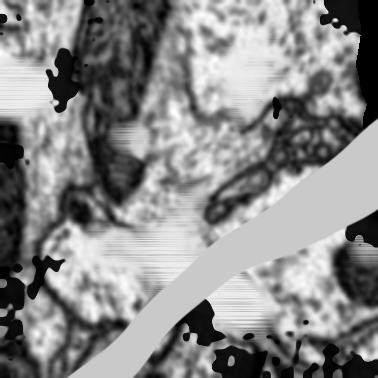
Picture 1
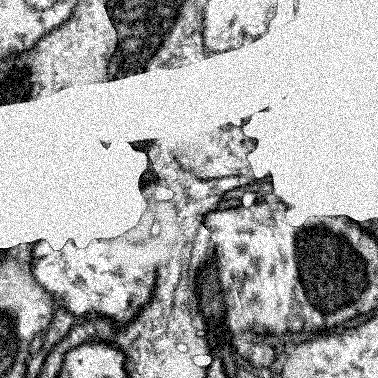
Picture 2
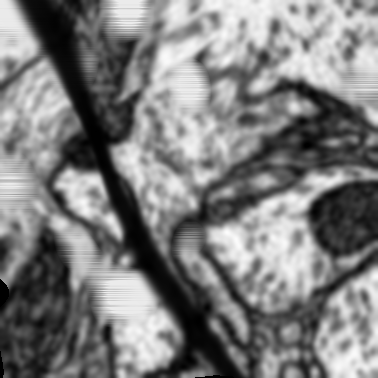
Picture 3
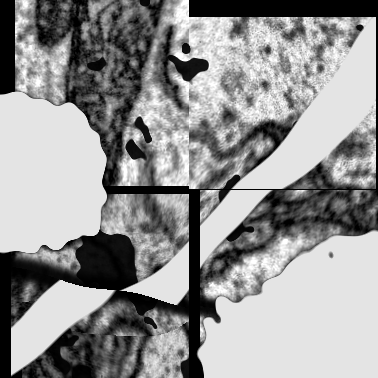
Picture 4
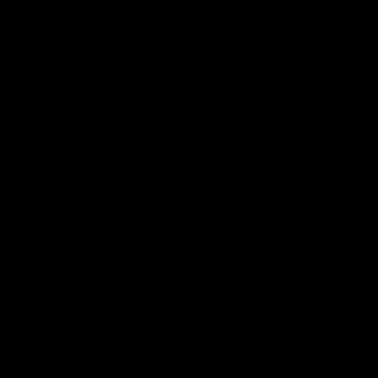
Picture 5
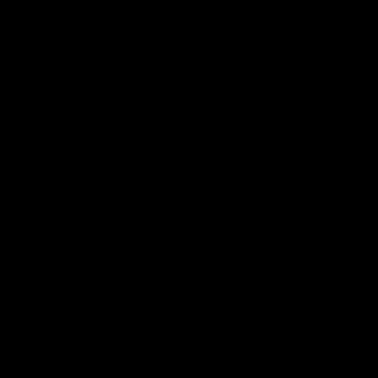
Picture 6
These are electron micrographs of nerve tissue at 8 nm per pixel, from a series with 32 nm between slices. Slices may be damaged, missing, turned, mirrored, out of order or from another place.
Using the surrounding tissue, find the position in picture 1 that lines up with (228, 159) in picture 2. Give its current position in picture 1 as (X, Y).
(213, 152)

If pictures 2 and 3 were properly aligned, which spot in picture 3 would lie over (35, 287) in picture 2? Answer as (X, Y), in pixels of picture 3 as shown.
(72, 221)

